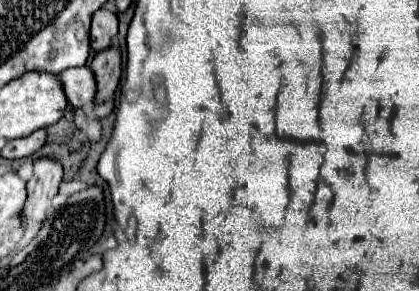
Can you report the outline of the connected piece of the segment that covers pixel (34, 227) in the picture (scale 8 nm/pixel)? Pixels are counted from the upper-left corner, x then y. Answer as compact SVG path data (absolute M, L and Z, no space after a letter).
M44 156L34 162L34 174L28 180L28 200L22 216L28 228L28 238L42 226L46 218L46 208L58 194L60 182L62 182L62 166L56 158Z

